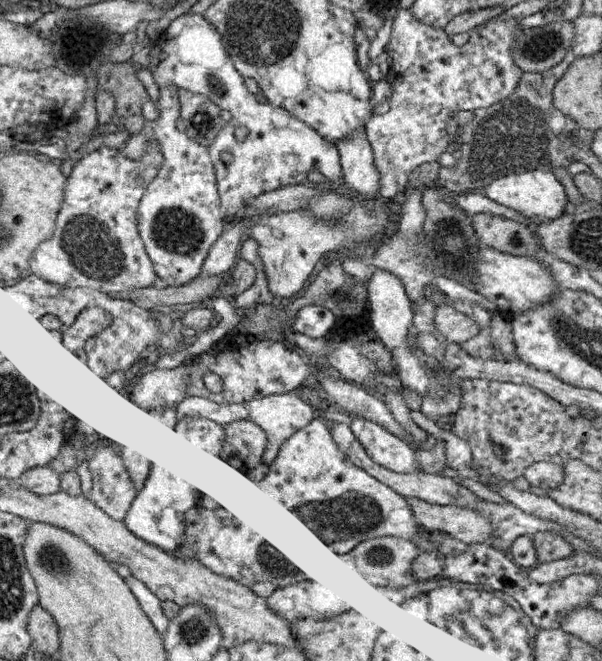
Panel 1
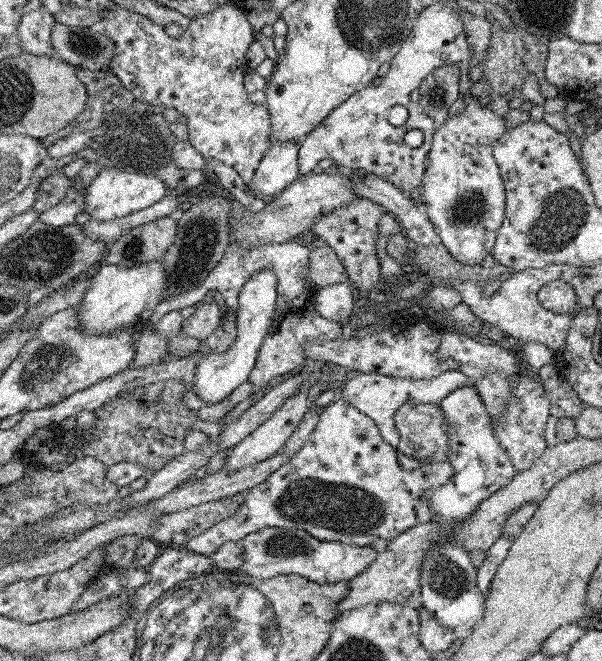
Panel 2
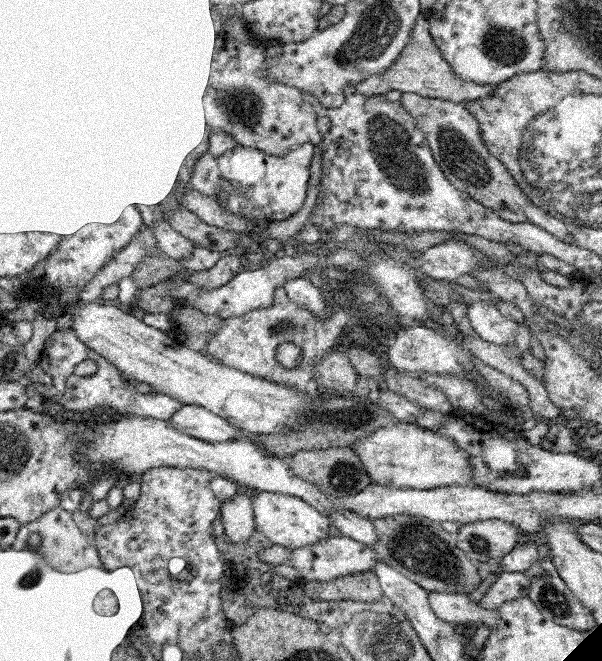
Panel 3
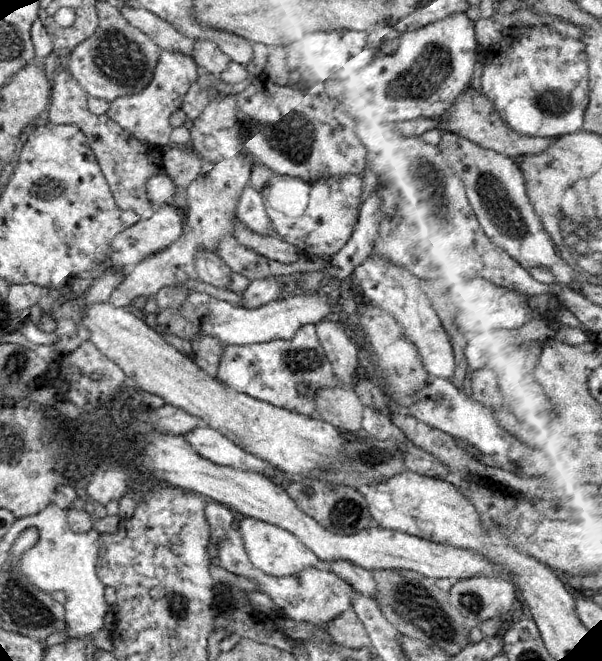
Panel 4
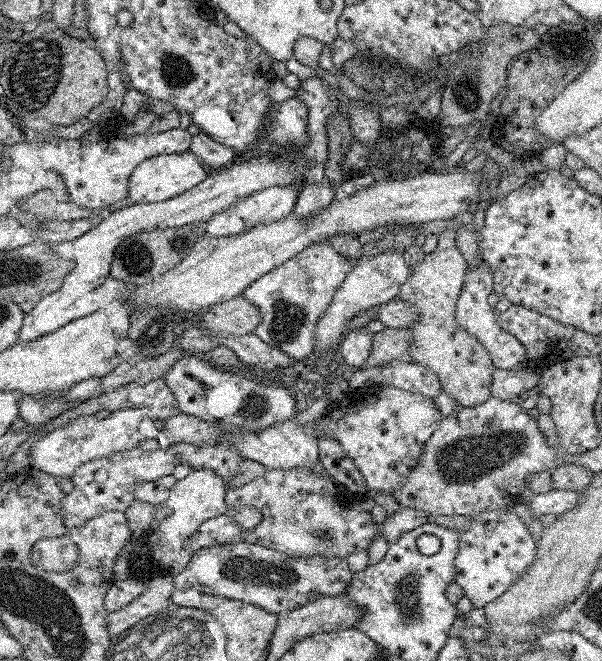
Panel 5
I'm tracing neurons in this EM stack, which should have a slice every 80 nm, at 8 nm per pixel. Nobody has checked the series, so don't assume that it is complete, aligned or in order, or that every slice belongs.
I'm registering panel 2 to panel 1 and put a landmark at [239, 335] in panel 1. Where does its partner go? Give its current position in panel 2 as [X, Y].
[408, 314]

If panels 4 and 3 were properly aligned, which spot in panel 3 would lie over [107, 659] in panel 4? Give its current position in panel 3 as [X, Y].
[130, 652]

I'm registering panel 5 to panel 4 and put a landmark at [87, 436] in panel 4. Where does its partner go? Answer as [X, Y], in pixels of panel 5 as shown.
[365, 112]

